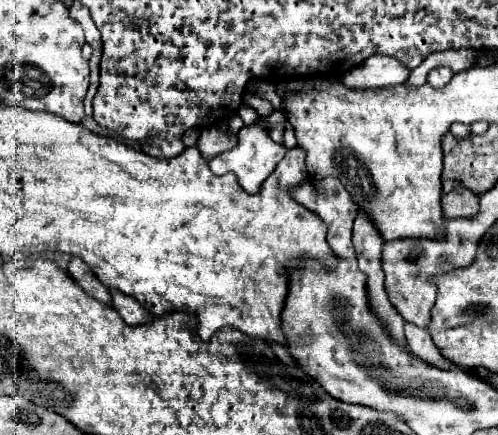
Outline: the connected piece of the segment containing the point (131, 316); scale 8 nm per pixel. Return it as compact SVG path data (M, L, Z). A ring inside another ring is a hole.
M110 289L110 293L112 293L114 307L118 309L120 317L128 325L142 325L142 323L148 321L146 311L140 307L140 303L136 303L136 299L132 299L130 295L124 295L122 291L116 291L116 289Z

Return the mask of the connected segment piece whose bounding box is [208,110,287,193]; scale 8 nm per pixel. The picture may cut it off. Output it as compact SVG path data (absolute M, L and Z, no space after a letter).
M275 110L269 117L260 117L260 123L256 121L256 123L250 125L250 127L242 127L242 129L238 131L238 135L236 135L236 137L238 137L236 147L230 149L230 151L224 151L224 153L220 153L220 155L216 155L214 159L210 159L210 163L208 163L210 169L212 169L216 175L224 175L224 173L228 173L228 171L236 173L238 183L242 185L242 189L248 191L248 193L256 193L256 191L260 189L262 181L276 169L276 165L282 161L282 157L284 157L284 153L286 153L286 149L282 147L282 143L272 141L272 137L268 135L266 125L277 123L285 124L286 122L287 118L285 113L281 110Z

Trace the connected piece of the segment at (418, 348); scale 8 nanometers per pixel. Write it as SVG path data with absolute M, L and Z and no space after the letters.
M404 323L404 333L406 333L406 341L410 351L420 357L422 361L428 361L440 369L448 369L454 367L452 363L448 363L444 357L440 357L440 351L434 347L434 341L430 337L428 331L412 325L412 323Z

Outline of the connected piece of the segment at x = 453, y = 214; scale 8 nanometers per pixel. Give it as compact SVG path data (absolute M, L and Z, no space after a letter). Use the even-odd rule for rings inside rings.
M460 187L442 195L442 209L448 219L472 219L480 211L480 197Z

